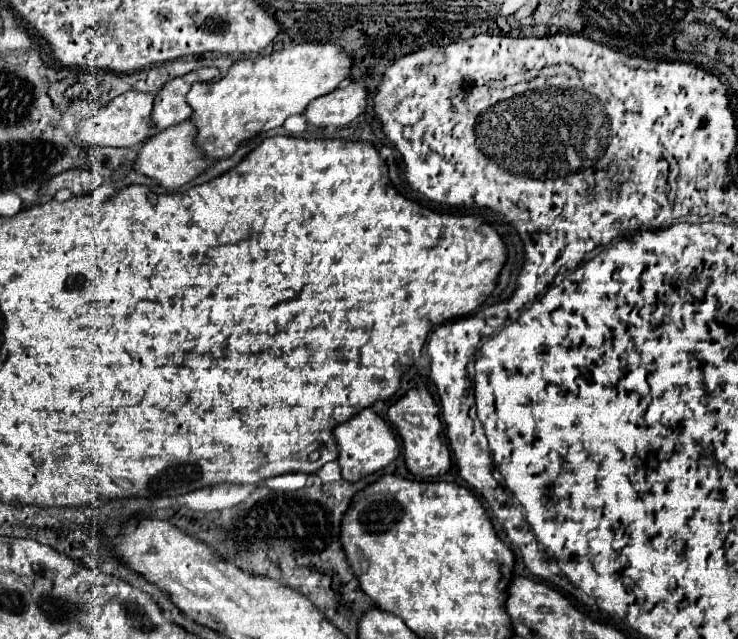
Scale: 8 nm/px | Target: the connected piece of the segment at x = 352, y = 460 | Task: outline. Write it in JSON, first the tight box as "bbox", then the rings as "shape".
{"bbox":[334,408,400,482],"shape":[[[366,408],[352,420],[336,426],[334,434],[336,434],[338,448],[340,448],[338,462],[342,466],[342,478],[348,482],[358,482],[358,480],[386,468],[400,454],[400,446],[398,446],[398,440],[392,432],[390,424],[384,418],[380,418],[378,414],[374,414],[372,408]]]}

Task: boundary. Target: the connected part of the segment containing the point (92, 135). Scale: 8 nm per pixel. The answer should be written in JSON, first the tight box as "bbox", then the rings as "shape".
{"bbox":[78,92,154,148],"shape":[[[126,92],[114,98],[102,110],[98,110],[96,116],[84,120],[82,134],[78,134],[78,140],[88,144],[98,144],[98,146],[116,146],[116,148],[130,148],[130,146],[144,144],[144,140],[148,140],[154,134],[152,106],[154,106],[154,94]]]}

